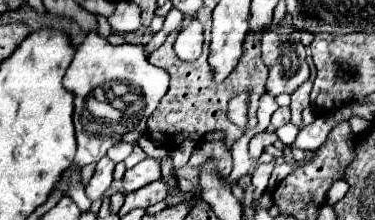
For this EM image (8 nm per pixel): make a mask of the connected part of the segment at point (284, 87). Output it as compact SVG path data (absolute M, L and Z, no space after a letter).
M290 24L272 26L262 34L262 58L264 58L264 64L268 64L270 68L270 76L266 84L266 90L270 96L278 96L282 92L292 94L296 86L306 82L310 76L310 70L306 64L306 48L300 44L300 32L296 32Z

